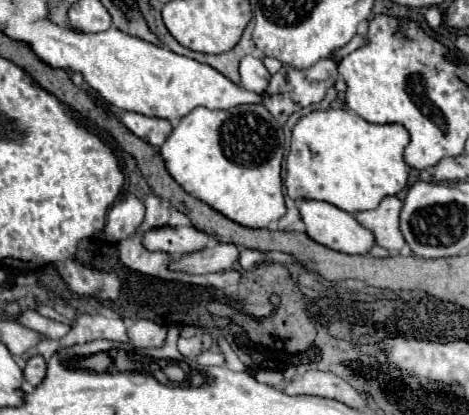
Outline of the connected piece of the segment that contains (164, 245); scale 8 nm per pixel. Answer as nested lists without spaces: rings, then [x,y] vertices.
[[[161,227],[145,233],[143,245],[149,251],[165,251],[173,257],[195,253],[207,245],[211,237],[195,227]]]

